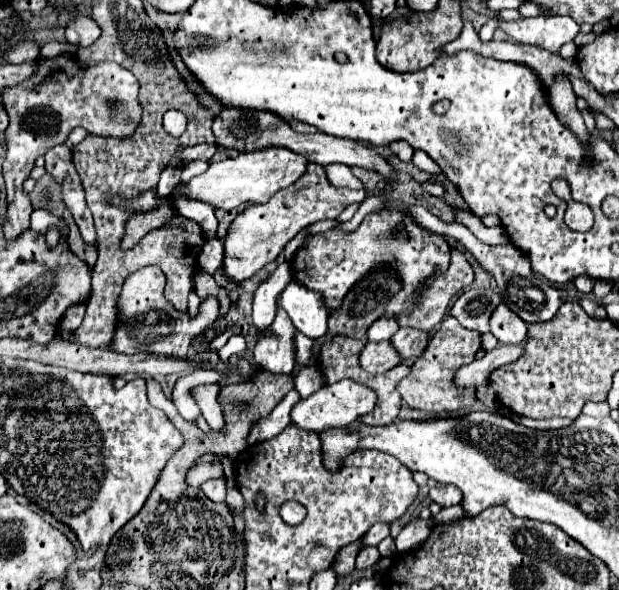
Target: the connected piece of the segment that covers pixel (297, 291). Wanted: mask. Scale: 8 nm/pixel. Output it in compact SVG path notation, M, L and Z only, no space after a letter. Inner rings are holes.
M288 283L286 289L278 295L276 305L290 315L294 327L300 333L310 339L320 339L328 329L328 309L320 299L320 293L312 293L302 285Z

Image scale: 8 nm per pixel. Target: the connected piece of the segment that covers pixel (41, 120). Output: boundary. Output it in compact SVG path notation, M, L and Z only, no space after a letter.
M60 53L50 59L38 59L36 61L36 75L2 89L2 105L10 117L10 125L6 127L6 161L4 161L4 181L6 181L6 191L8 191L8 217L4 223L4 235L6 239L16 239L20 233L30 229L30 197L24 193L22 183L28 179L30 171L34 169L34 163L38 157L42 157L48 149L62 145L68 141L68 135L74 127L82 127L92 135L98 137L130 137L136 131L136 125L140 123L142 109L138 103L138 83L136 77L120 67L118 63L104 61L104 63L92 63L90 67L82 67L76 57L68 53Z

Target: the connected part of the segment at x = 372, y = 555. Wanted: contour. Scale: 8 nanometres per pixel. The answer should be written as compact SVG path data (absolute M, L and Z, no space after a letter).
M364 547L364 549L358 553L358 557L356 557L356 569L358 569L358 571L364 571L364 569L372 567L378 559L380 559L380 553L378 553L376 547Z

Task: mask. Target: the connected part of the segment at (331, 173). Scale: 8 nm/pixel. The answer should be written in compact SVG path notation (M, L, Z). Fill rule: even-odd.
M332 163L326 167L326 173L328 173L328 179L332 185L336 187L352 187L352 189L364 189L362 181L356 179L350 171L350 167L346 165L340 165L340 163Z

